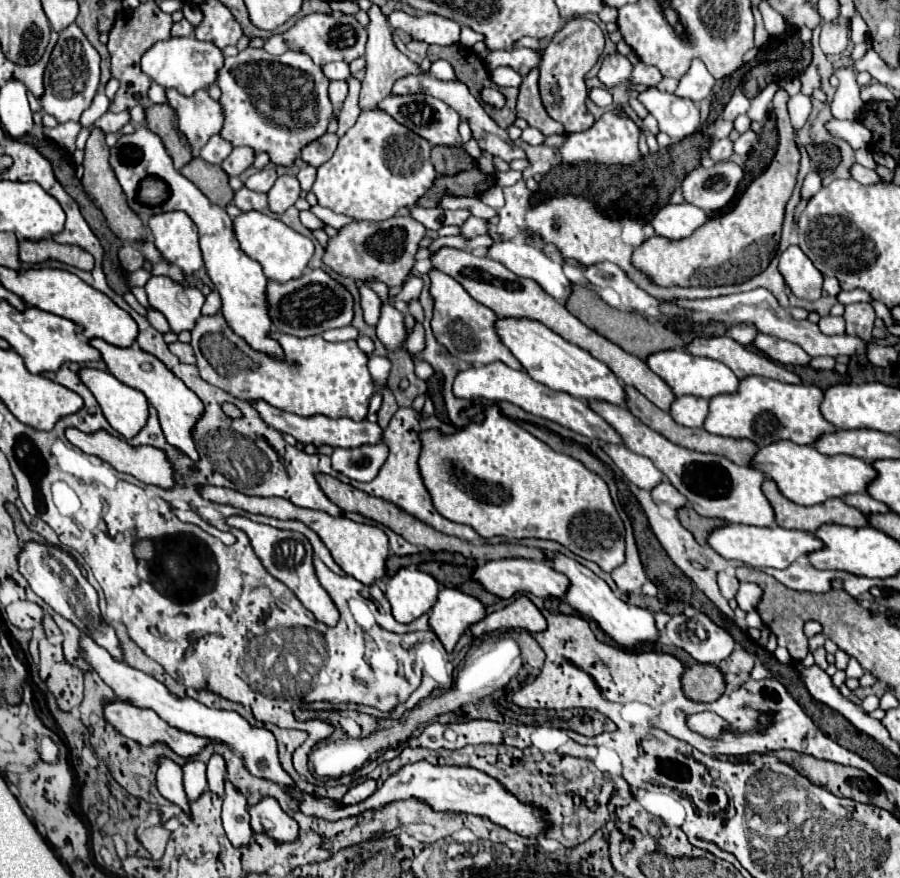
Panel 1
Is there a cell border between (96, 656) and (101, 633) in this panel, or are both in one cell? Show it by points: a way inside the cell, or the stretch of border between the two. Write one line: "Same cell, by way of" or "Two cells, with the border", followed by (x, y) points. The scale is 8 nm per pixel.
Two cells, with the border (82, 635), (89, 636), (99, 646), (108, 650), (115, 660), (119, 662), (124, 661)

